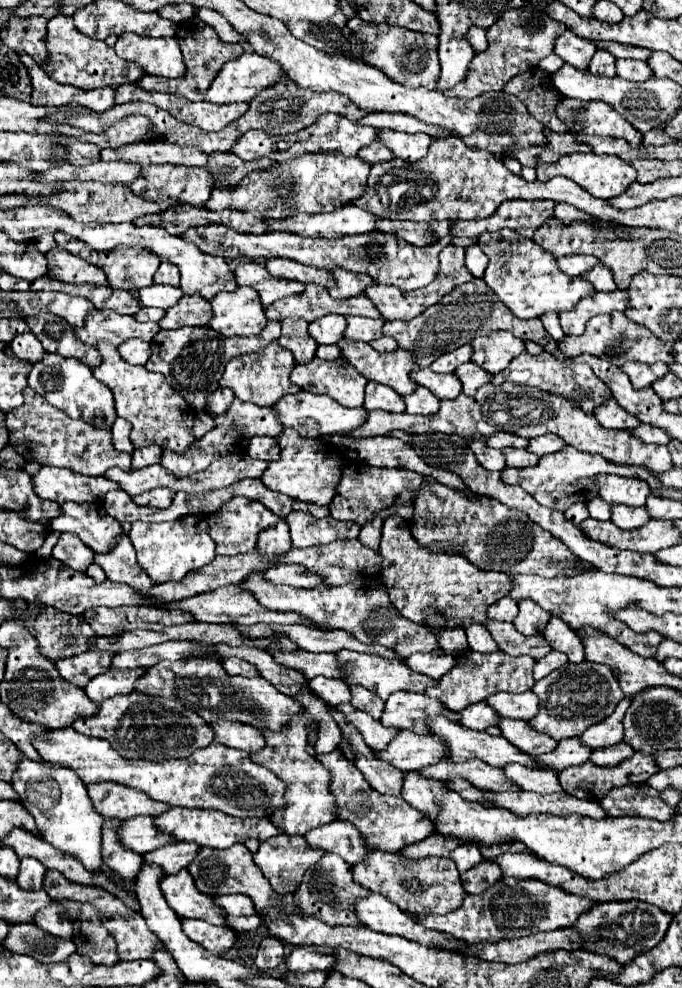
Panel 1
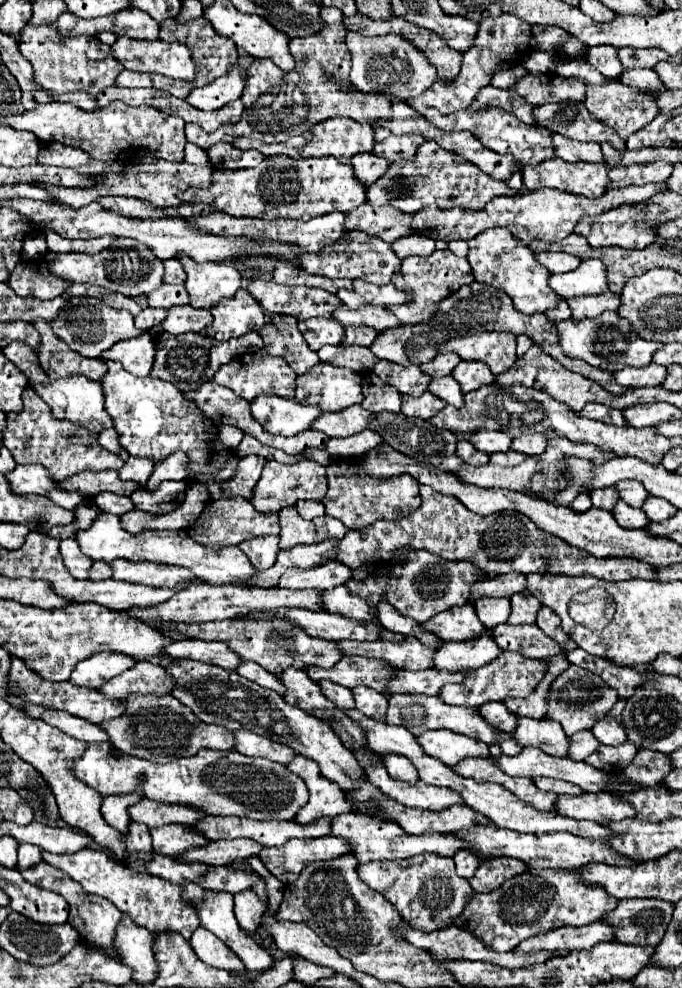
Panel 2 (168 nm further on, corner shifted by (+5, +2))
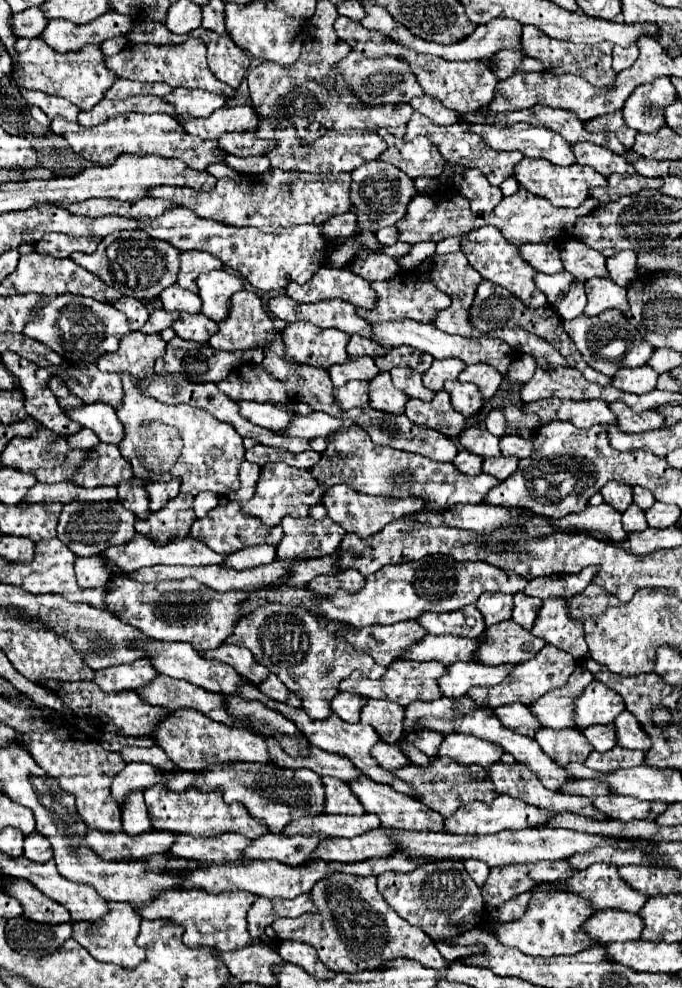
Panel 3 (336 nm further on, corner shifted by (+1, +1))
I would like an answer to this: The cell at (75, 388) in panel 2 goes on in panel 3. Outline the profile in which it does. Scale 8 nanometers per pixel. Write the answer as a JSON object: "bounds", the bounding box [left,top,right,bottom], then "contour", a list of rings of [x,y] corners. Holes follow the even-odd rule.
{"bounds":[66,403,124,445],"contour":[[[92,403],[80,409],[66,411],[72,421],[78,421],[82,427],[92,429],[102,443],[118,445],[124,439],[124,427],[116,419],[116,411],[106,403]]]}

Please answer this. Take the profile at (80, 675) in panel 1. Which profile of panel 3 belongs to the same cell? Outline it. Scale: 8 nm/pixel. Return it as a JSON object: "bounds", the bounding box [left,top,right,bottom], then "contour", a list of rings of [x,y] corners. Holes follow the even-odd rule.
{"bounds":[94,659,158,691],"contour":[[[138,659],[132,665],[116,665],[108,669],[96,671],[94,683],[102,687],[102,691],[124,691],[124,689],[140,689],[152,679],[156,679],[158,671],[148,663],[148,659]]]}

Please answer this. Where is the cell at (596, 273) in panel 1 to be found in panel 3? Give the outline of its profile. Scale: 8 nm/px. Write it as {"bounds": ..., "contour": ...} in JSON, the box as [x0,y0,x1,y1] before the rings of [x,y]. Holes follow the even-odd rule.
{"bounds":[534,271,574,303],"contour":[[[560,271],[556,275],[544,275],[544,273],[538,273],[534,277],[534,283],[536,287],[546,295],[548,303],[554,303],[558,301],[562,295],[568,293],[570,285],[574,283],[574,275],[570,275],[568,271]]]}

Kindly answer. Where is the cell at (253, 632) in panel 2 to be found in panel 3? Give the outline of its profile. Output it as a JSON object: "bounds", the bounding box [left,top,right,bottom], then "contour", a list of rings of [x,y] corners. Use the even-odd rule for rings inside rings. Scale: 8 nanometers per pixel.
{"bounds":[226,603,386,719],"contour":[[[268,603],[268,607],[260,607],[260,611],[252,611],[252,615],[240,619],[234,635],[230,635],[226,643],[250,649],[258,663],[268,667],[270,673],[302,699],[304,711],[308,711],[312,719],[328,719],[332,717],[330,701],[340,693],[340,681],[348,679],[352,671],[360,671],[368,679],[380,679],[386,671],[386,667],[378,665],[366,651],[358,651],[346,643],[336,633],[342,627],[346,627],[346,623],[324,619],[320,611],[308,611],[308,607]]]}

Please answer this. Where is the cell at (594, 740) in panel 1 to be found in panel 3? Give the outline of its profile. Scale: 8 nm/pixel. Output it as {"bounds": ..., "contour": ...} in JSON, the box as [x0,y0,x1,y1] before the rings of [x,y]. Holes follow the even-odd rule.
{"bounds":[614,711,652,753],"contour":[[[622,711],[614,723],[616,723],[616,737],[618,737],[620,747],[640,749],[644,753],[650,749],[652,741],[648,733],[642,729],[640,721],[630,711]]]}

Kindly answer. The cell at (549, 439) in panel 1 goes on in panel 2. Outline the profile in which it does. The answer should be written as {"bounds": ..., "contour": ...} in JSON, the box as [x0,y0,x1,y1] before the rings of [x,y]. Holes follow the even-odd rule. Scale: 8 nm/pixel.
{"bounds":[512,434,548,456],"contour":[[[524,434],[512,440],[512,450],[522,452],[526,456],[538,456],[546,450],[546,444],[548,440],[544,438],[544,434]]]}

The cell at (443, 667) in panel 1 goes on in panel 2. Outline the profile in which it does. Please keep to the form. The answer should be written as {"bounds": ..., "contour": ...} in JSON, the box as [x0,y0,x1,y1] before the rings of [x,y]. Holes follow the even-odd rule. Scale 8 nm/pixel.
{"bounds":[432,630,500,670],"contour":[[[484,630],[484,634],[474,642],[444,642],[432,660],[434,670],[468,670],[468,668],[480,668],[500,656],[500,648],[490,636],[490,630]]]}

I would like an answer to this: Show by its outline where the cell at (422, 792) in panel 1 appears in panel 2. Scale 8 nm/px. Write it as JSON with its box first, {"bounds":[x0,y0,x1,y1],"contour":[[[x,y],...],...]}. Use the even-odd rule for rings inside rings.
{"bounds":[384,754,420,784],"contour":[[[388,754],[388,756],[384,756],[384,766],[386,766],[388,774],[390,774],[394,780],[410,782],[410,784],[416,784],[416,782],[420,780],[418,770],[416,770],[416,768],[412,766],[412,762],[408,762],[408,758],[404,758],[404,756]]]}

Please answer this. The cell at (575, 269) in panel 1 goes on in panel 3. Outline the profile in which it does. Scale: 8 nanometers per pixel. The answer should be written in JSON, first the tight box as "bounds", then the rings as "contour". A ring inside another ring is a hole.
{"bounds":[518,243,562,275],"contour":[[[526,243],[524,247],[518,247],[522,259],[528,261],[528,265],[532,265],[536,271],[554,275],[558,273],[562,267],[560,261],[560,251],[558,247],[552,245],[540,245],[540,243]]]}

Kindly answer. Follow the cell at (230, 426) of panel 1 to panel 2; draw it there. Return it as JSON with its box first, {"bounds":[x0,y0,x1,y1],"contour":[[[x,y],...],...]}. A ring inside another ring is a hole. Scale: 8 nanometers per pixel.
{"bounds":[146,450,188,490],"contour":[[[180,450],[176,454],[170,454],[168,458],[160,460],[154,466],[152,476],[146,482],[148,490],[156,490],[156,486],[164,480],[184,480],[188,474],[188,456],[180,454]]]}

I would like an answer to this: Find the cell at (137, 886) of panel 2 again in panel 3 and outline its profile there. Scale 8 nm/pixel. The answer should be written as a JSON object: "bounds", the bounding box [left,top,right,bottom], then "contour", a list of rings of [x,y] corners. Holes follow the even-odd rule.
{"bounds":[136,889,256,951],"contour":[[[170,889],[158,895],[154,903],[136,909],[142,919],[170,919],[186,927],[184,943],[188,947],[214,947],[218,951],[236,951],[250,945],[254,939],[246,931],[246,913],[256,895],[246,891],[208,893],[200,889]]]}

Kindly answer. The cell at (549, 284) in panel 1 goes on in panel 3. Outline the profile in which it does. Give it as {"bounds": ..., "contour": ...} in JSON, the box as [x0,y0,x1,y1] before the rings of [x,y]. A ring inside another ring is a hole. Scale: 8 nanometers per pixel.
{"bounds":[460,227,546,307],"contour":[[[480,227],[478,231],[470,231],[468,235],[462,235],[462,247],[460,251],[466,255],[468,263],[488,281],[506,287],[508,291],[512,291],[526,307],[544,307],[546,305],[546,297],[544,293],[534,285],[534,275],[536,271],[520,257],[518,247],[508,243],[500,231],[496,231],[496,227]]]}

